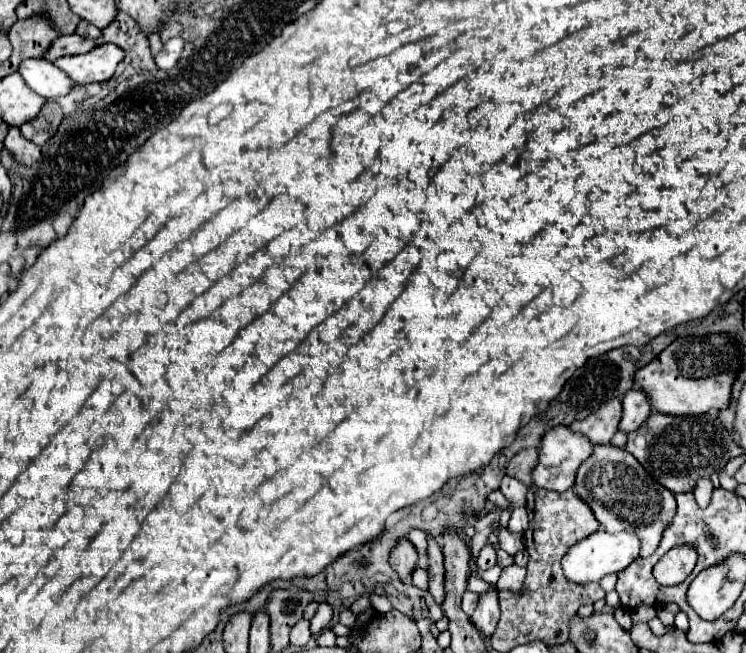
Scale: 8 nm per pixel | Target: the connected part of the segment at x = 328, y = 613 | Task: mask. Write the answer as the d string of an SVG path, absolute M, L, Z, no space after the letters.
M320 603L316 615L310 619L310 631L312 631L312 635L322 633L330 625L330 621L332 621L332 607L328 603Z

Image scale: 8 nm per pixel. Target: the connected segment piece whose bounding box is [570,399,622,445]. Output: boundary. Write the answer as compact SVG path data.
M614 399L614 401L608 401L608 405L604 405L602 409L594 411L584 421L572 423L570 429L580 431L594 445L606 445L618 431L620 419L622 419L622 403L620 403L620 399Z

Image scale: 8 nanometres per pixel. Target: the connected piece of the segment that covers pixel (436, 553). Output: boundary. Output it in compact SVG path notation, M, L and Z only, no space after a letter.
M428 539L428 557L430 557L430 595L442 605L442 597L444 597L444 555L442 549L438 545L438 541Z

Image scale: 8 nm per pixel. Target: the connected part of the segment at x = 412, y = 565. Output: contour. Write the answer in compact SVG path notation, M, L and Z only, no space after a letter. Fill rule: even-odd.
M408 539L398 541L398 545L390 553L390 565L398 573L402 583L410 581L410 575L416 569L416 561L418 561L418 553L416 553L414 545Z

